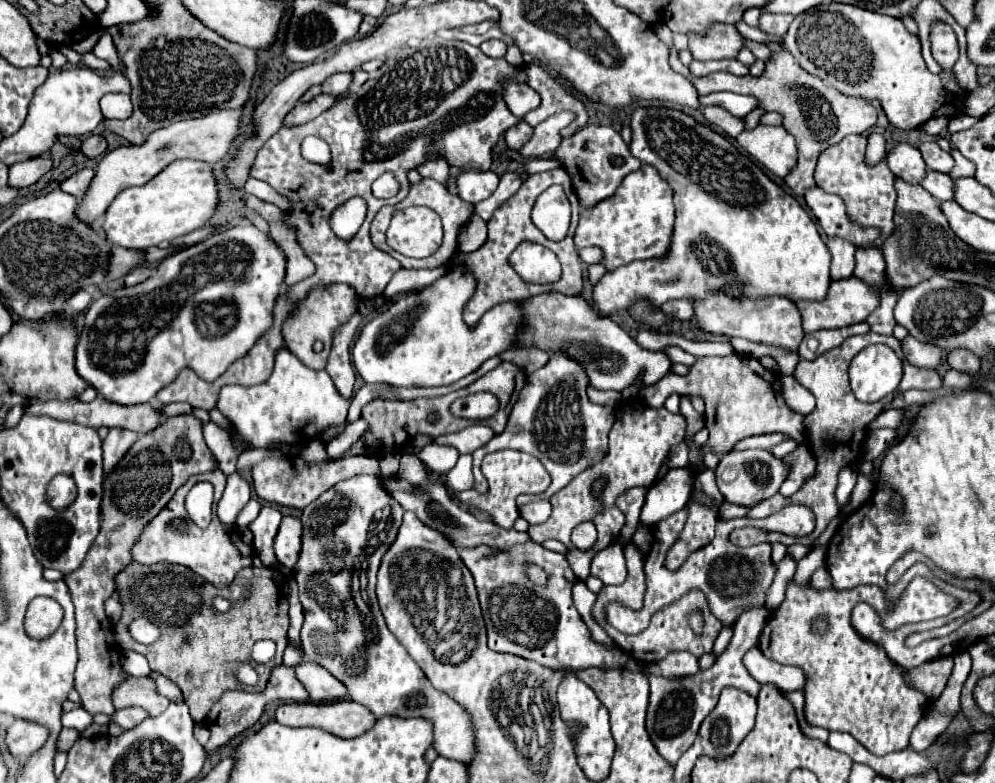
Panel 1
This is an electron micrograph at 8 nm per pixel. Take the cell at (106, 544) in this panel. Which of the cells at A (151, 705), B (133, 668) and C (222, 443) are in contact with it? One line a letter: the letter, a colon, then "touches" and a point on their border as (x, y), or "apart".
A: touches (113, 692)
B: touches (121, 665)
C: touches (209, 447)

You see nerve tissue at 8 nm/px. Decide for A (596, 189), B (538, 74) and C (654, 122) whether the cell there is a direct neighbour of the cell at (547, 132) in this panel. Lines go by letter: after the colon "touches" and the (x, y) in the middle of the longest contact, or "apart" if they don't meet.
A: touches (556, 149)
B: touches (558, 111)
C: apart

